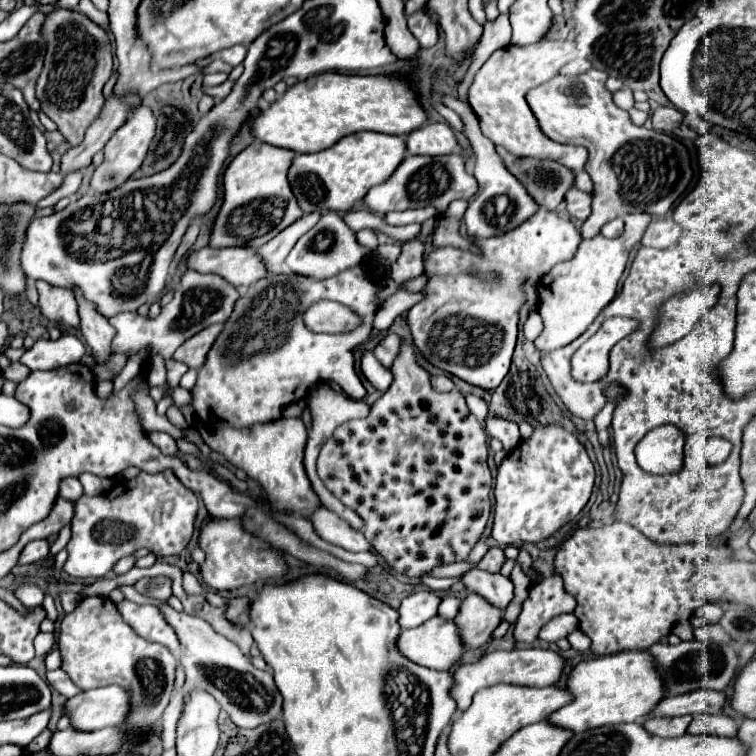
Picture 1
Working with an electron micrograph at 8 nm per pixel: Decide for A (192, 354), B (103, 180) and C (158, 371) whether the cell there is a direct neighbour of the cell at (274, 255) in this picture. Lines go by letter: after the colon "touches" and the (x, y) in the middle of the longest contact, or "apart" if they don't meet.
A: apart
B: apart
C: apart

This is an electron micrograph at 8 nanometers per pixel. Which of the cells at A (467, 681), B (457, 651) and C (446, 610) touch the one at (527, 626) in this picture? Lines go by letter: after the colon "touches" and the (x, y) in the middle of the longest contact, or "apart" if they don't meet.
A: touches (526, 646)
B: apart
C: apart

